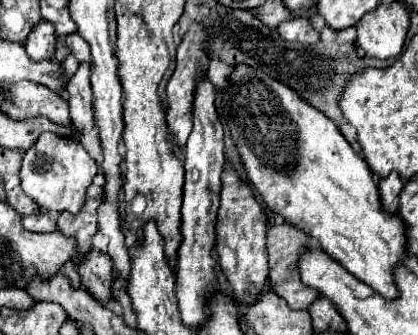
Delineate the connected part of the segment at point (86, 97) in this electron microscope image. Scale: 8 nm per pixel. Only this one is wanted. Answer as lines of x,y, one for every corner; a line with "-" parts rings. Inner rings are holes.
80,64
76,74
68,82
70,118
76,132
86,134
92,130
92,88
90,88
90,64

